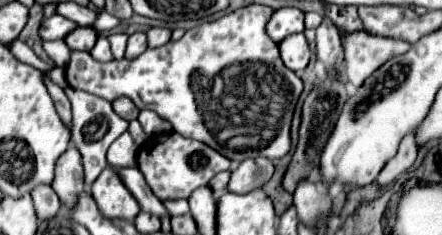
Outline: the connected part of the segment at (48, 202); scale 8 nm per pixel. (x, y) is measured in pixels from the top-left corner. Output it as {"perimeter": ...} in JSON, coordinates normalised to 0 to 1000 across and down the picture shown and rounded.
{"perimeter":[[[84,791],[70,809],[70,843],[79,868],[79,902],[88,928],[120,928],[120,911],[129,911],[138,894],[138,860],[129,843],[129,826],[120,817],[115,791]]]}

